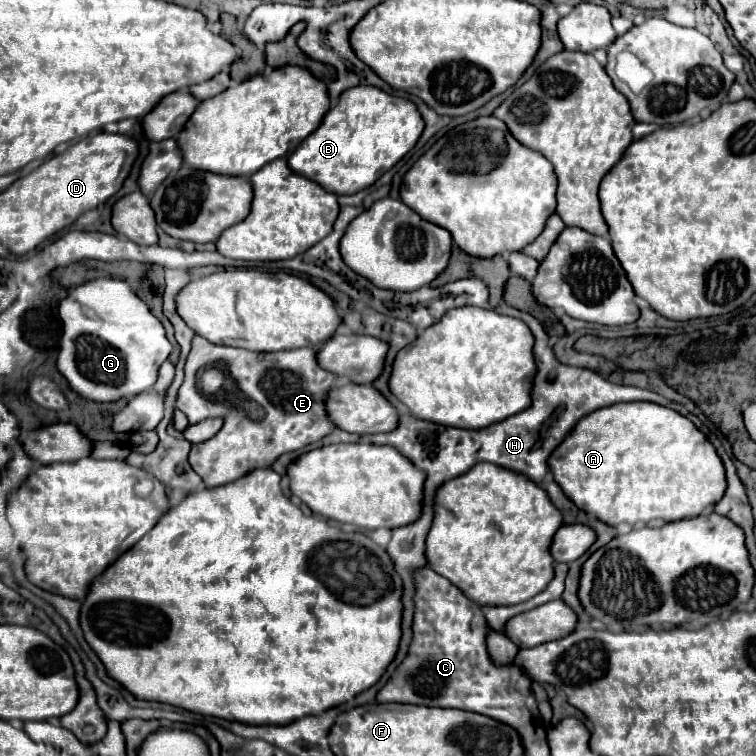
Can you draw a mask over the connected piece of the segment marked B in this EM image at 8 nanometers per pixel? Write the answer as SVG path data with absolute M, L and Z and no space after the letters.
M356 85L356 89L346 89L338 103L324 115L320 127L310 133L288 157L288 167L302 177L320 183L326 191L334 195L354 195L364 187L370 187L382 173L392 169L418 141L424 131L424 121L416 105L408 99L388 95L372 85Z

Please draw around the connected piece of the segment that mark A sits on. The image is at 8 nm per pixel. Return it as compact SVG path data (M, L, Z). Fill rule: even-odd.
M616 403L596 409L582 417L578 425L548 457L548 467L564 495L582 511L596 515L602 523L648 523L652 519L678 521L690 519L712 507L726 491L726 475L712 443L694 427L694 423L674 409L656 403Z

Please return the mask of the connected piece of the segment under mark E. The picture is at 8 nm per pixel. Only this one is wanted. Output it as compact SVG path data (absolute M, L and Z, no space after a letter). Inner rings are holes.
M194 337L192 351L184 365L184 383L178 389L176 405L188 417L190 425L208 417L222 417L226 421L218 435L214 435L210 441L192 445L188 457L192 469L202 477L206 487L220 487L240 479L252 469L270 467L276 457L286 451L296 451L304 445L320 441L334 429L334 423L324 411L324 397L330 387L334 387L334 375L316 363L314 347L284 353L252 353L246 349L214 345L204 337ZM210 363L226 365L240 391L264 407L264 421L254 423L246 417L226 417L224 405L212 403L196 391L196 371Z

